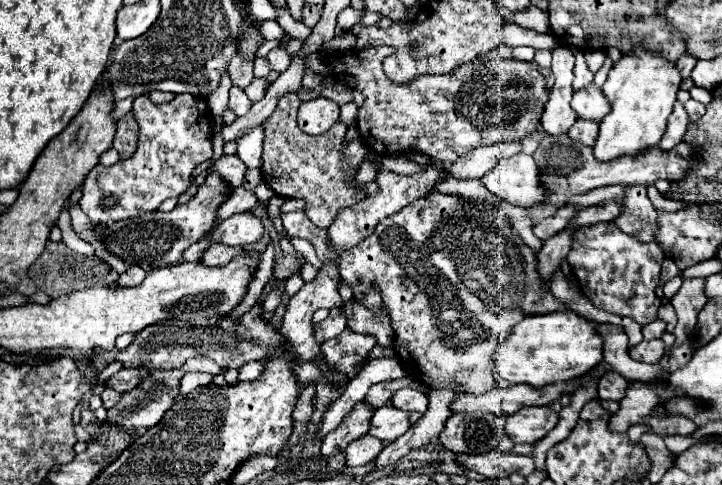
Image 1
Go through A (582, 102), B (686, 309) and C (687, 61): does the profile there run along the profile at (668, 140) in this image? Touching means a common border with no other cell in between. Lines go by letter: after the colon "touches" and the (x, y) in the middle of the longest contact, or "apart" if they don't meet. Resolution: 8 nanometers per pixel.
A: apart
B: apart
C: apart

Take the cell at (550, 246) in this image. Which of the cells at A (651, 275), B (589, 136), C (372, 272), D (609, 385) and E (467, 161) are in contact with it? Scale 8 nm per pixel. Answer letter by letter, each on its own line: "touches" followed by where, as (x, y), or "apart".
A: touches (572, 242)
B: apart
C: touches (536, 269)
D: apart
E: apart

